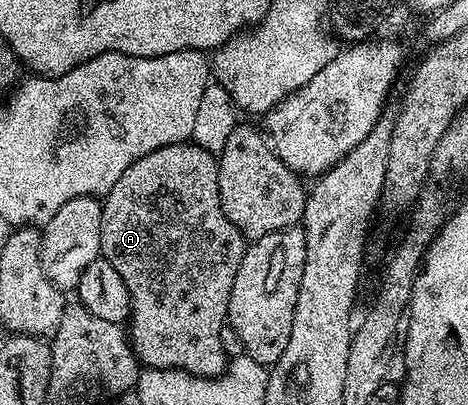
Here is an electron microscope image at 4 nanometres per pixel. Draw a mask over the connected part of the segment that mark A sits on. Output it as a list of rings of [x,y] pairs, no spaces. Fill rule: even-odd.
[[[194,142],[163,146],[159,150],[151,150],[139,162],[127,166],[123,170],[123,178],[111,186],[111,190],[103,197],[101,206],[101,256],[111,266],[115,266],[115,274],[123,278],[123,286],[129,291],[129,306],[131,315],[127,321],[127,335],[133,346],[133,353],[145,368],[179,368],[183,372],[190,372],[196,376],[219,376],[225,371],[227,355],[221,345],[221,331],[226,331],[229,315],[229,299],[231,286],[235,282],[235,274],[239,270],[239,262],[243,258],[247,247],[246,237],[227,218],[219,198],[219,178],[217,177],[218,157],[201,149]]]

